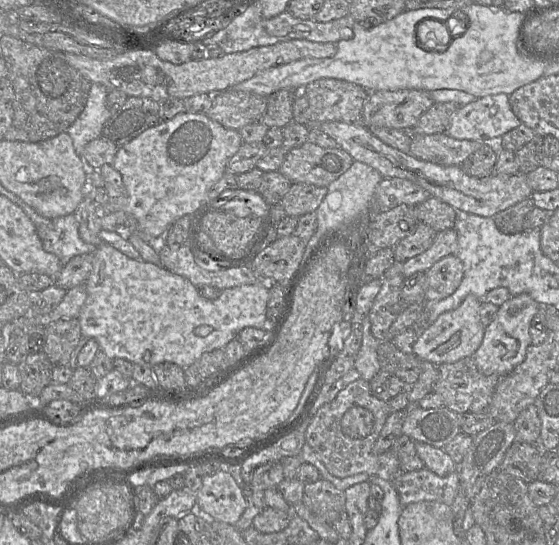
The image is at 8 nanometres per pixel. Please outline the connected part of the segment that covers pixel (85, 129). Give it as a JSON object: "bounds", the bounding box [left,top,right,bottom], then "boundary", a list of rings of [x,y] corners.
{"bounds":[67,83,111,163],"boundary":[[[92,83],[84,110],[67,129],[77,155],[85,163],[83,151],[87,143],[101,136],[105,122],[111,117],[106,106],[108,90],[101,84]]]}

